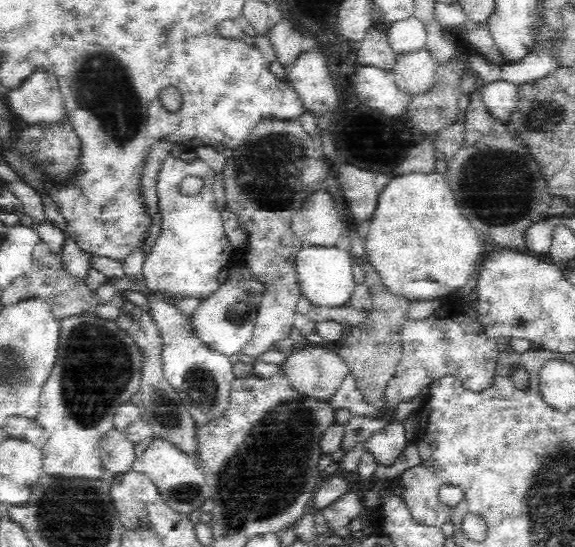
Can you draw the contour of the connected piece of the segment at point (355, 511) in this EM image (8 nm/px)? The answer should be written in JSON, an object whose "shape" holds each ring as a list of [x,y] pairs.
{"shape":[[[347,488],[333,504],[329,504],[329,508],[325,508],[321,514],[325,516],[325,520],[335,526],[337,530],[341,528],[347,528],[349,522],[353,522],[355,518],[361,516],[361,500],[359,500],[359,494],[351,488]]]}

